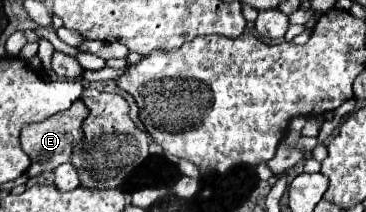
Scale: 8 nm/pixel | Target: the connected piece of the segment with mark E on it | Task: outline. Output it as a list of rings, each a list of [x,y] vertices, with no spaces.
[[[77,99],[69,109],[59,111],[39,123],[29,123],[23,127],[21,131],[21,147],[23,151],[29,155],[31,159],[31,167],[27,169],[29,177],[39,175],[43,171],[53,171],[55,167],[59,167],[61,163],[67,163],[71,159],[73,147],[83,139],[83,121],[87,119],[89,109],[81,103],[81,99]]]

